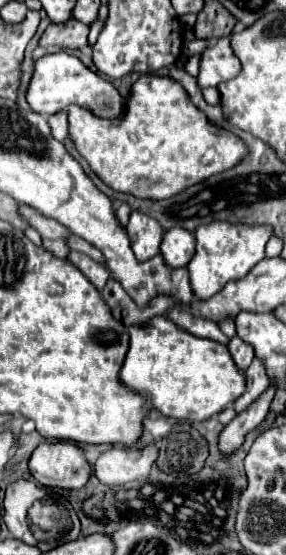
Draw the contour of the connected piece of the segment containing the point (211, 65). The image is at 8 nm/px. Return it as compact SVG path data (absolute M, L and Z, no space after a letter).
M220 38L212 48L204 50L200 56L200 72L198 72L198 86L218 86L226 78L234 78L238 74L240 62L234 58L230 50L230 38Z

